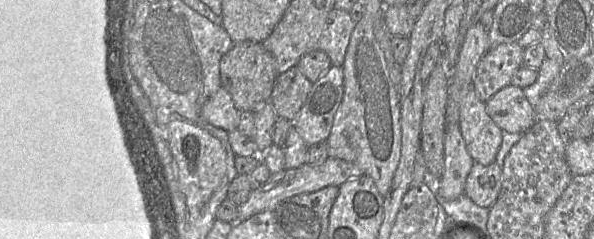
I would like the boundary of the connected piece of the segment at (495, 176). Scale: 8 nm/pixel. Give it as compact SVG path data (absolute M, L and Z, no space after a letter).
M474 162L466 178L464 195L481 207L490 208L501 189L502 167L493 162L481 165Z

